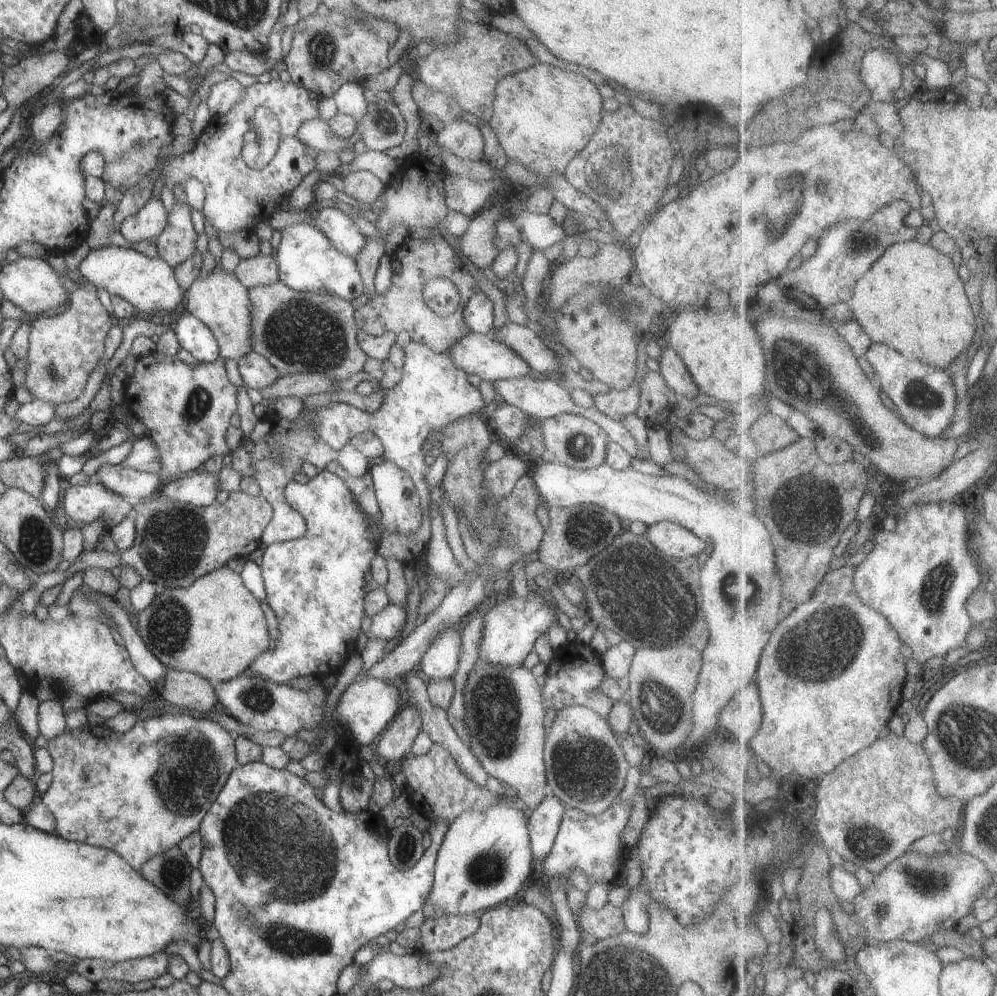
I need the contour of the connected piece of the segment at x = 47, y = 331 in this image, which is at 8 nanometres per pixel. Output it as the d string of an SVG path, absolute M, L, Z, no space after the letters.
M84 278L78 279L78 290L69 296L69 303L60 312L44 314L37 320L29 319L29 351L22 369L26 373L25 385L36 399L56 405L76 400L88 382L88 377L98 366L104 354L104 340L108 330L115 325L112 316L101 303L97 288Z

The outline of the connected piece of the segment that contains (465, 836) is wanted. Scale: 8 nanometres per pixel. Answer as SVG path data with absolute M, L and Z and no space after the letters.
M512 792L486 810L466 809L448 827L439 848L432 888L422 908L424 914L432 917L480 914L514 901L532 872L534 855L527 818L528 811Z

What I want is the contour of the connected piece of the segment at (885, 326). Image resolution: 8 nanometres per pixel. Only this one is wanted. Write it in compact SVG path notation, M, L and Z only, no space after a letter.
M916 239L896 243L886 251L870 276L857 284L850 308L875 343L888 344L910 360L920 359L941 369L969 352L980 328L953 257Z

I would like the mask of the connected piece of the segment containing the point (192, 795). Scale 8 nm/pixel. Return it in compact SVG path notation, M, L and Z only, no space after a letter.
M186 711L175 714L165 713L147 717L145 720L140 719L132 730L123 733L116 732L104 725L91 727L89 724L86 724L79 729L71 729L68 727L61 735L55 736L48 741L47 749L53 760L53 769L50 772L53 781L50 788L46 789L46 792L38 794L38 799L48 807L48 810L50 810L56 819L56 829L52 834L57 834L69 841L102 847L103 849L115 852L136 872L140 873L141 868L151 858L169 851L181 840L184 840L184 838L199 830L202 819L210 810L210 805L214 804L218 793L222 790L230 773L238 765L235 740L236 735L226 731L218 722L206 717L194 718L194 716Z

